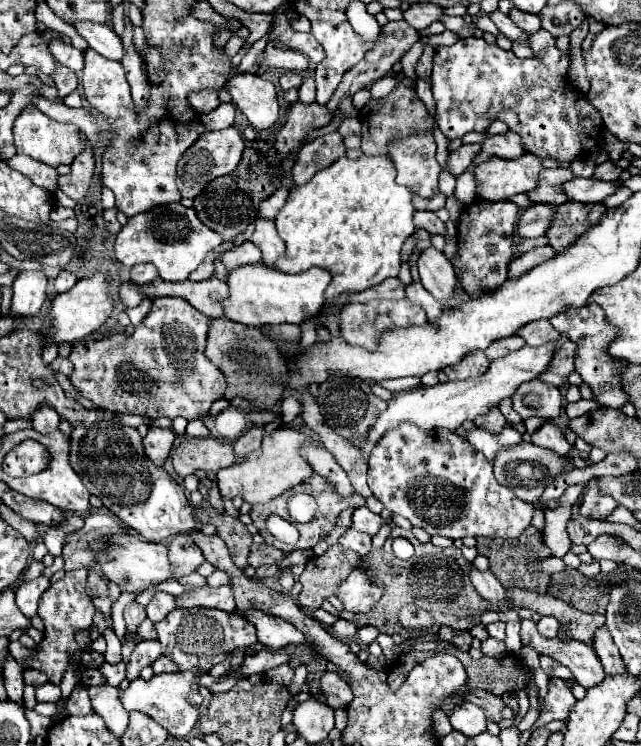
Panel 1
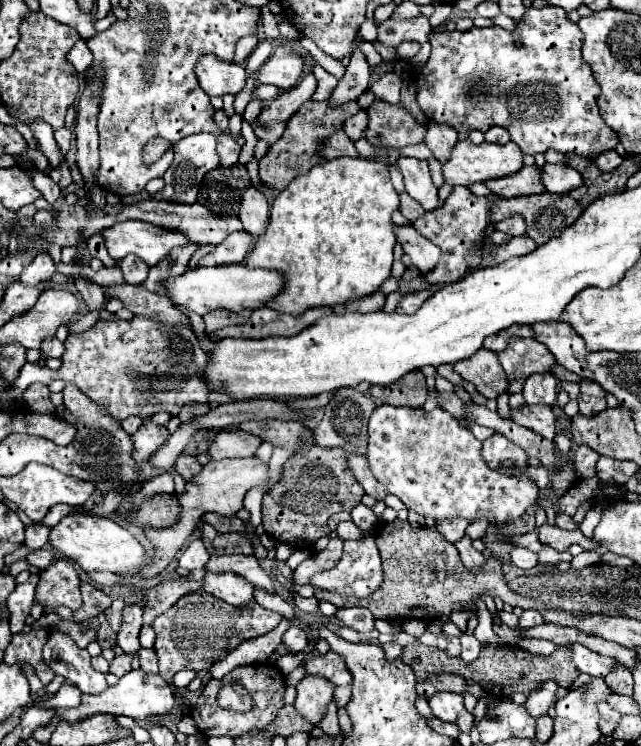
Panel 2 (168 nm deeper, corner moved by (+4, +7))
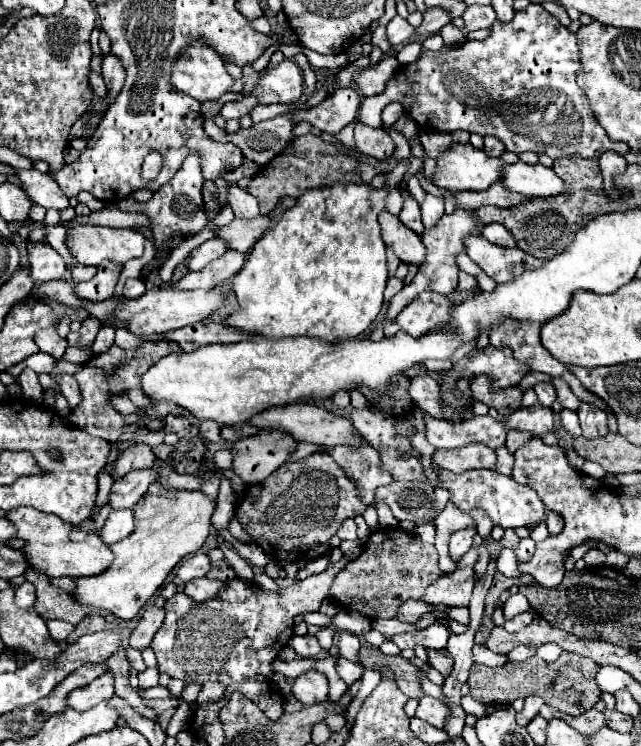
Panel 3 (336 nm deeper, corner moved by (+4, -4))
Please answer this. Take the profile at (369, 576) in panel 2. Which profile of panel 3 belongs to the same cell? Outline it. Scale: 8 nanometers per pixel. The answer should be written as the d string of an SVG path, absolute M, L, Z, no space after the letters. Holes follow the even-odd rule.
M343 556L321 574L287 584L281 594L263 592L257 584L241 582L238 578L231 580L227 588L209 602L195 602L181 592L175 594L167 600L165 622L151 642L159 672L183 682L203 684L207 680L217 680L225 686L247 678L273 676L269 664L277 658L281 648L289 644L293 636L293 618L303 612L317 612L335 574L349 562L351 558Z

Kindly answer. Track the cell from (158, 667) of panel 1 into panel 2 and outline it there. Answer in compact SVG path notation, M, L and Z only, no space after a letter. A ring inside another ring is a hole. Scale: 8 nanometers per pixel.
M141 649L139 661L141 661L141 669L145 673L157 673L157 657L155 657L153 649Z

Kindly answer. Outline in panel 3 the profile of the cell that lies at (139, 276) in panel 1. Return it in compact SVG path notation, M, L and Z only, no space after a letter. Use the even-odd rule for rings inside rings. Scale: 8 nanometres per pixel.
M129 278L123 288L123 296L127 298L139 298L145 292L145 282L141 278Z

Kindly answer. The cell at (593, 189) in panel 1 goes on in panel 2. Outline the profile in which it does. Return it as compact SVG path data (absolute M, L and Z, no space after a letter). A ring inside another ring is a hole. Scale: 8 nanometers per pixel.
M545 163L539 167L541 183L549 193L565 193L583 185L581 173L565 163Z

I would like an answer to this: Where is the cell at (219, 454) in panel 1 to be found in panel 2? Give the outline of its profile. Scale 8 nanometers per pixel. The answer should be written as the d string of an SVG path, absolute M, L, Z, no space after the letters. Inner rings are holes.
M219 431L209 447L211 459L243 459L253 457L261 445L261 437L245 431Z

